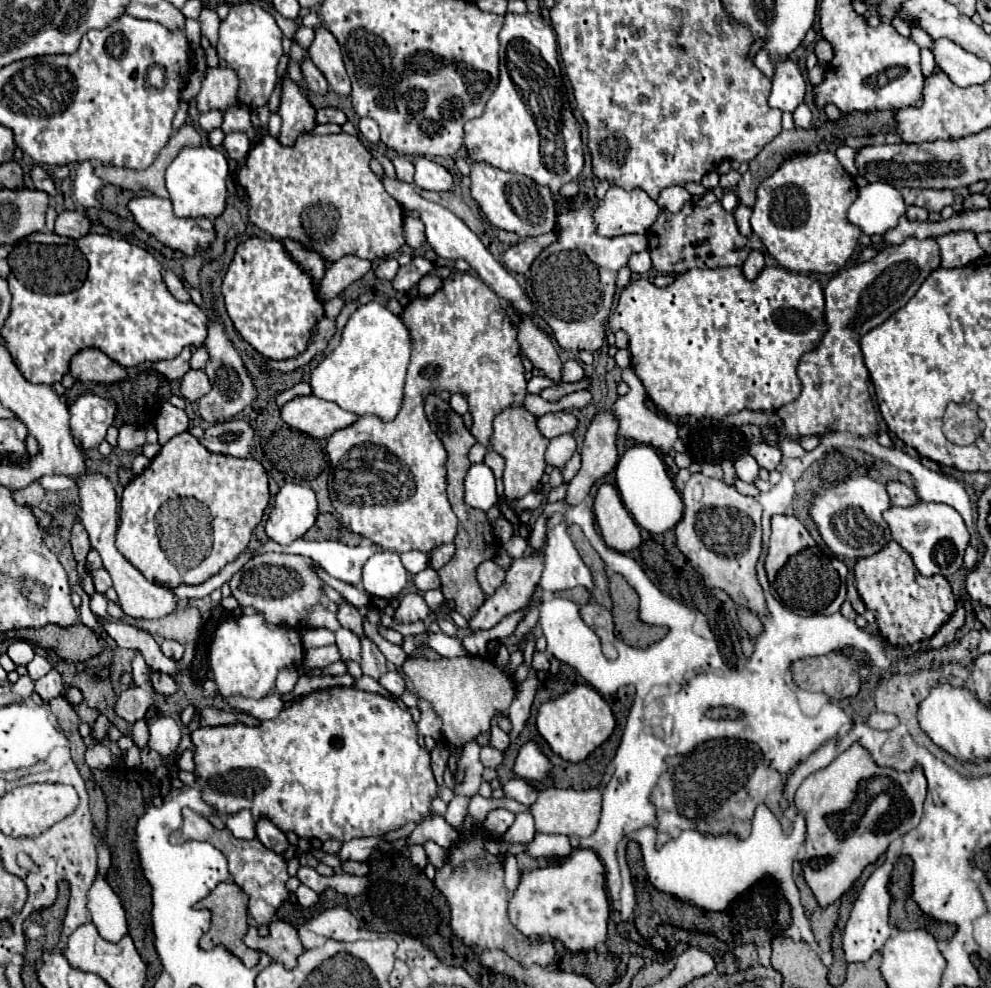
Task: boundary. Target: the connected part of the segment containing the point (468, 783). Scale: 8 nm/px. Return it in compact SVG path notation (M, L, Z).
M469 741L467 745L463 745L463 755L461 755L461 759L457 763L457 771L455 771L455 779L463 781L463 783L455 783L457 795L471 797L479 791L481 773L483 773L483 765L479 761L479 751L481 751L481 747L477 745L477 741Z

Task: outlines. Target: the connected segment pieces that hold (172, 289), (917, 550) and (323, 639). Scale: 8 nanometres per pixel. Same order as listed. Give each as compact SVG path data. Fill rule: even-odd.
M165 271L165 273L163 273L163 279L165 279L165 285L167 285L169 293L171 293L177 301L183 301L183 303L189 303L189 301L191 301L187 289L183 287L181 279L179 279L173 271Z
M915 503L913 507L891 507L885 513L885 521L891 527L893 539L913 557L915 567L923 575L943 575L949 577L953 571L957 571L963 565L963 553L969 543L967 527L961 519L961 515L951 509L949 505L935 505L935 503Z
M309 629L303 635L303 645L305 645L305 649L329 645L329 629Z

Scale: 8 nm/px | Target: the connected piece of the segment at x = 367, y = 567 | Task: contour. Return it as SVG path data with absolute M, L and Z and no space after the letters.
M377 551L363 565L363 589L369 595L391 599L405 589L407 571L393 551Z

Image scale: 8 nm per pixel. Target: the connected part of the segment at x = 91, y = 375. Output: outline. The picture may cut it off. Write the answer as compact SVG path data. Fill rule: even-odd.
M83 349L71 359L71 371L79 381L93 381L93 383L115 383L127 377L127 369L121 367L117 361L109 359L99 349Z

